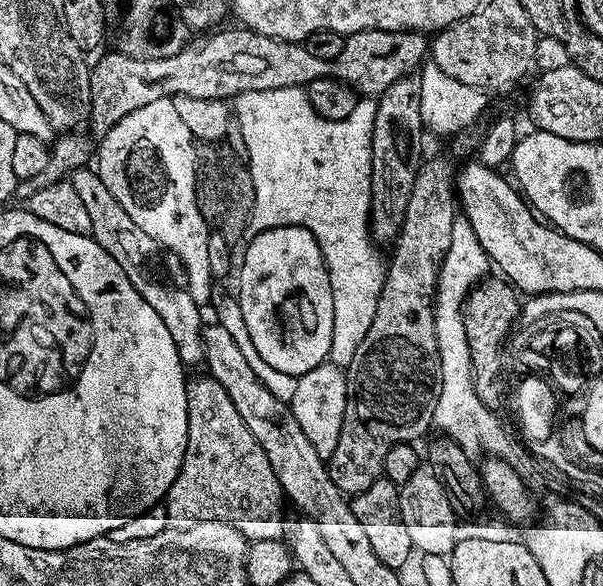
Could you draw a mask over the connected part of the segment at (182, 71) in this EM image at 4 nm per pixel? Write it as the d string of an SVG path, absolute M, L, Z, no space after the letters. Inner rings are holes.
M243 26L222 28L207 35L198 42L186 44L178 54L160 59L136 59L119 50L104 55L96 64L91 65L90 94L91 114L88 128L102 138L125 116L158 100L172 99L174 96L190 98L210 98L211 100L230 100L242 93L261 92L262 90L299 88L314 82L314 78L334 78L356 89L364 98L376 98L398 78L415 73L425 63L430 44L423 35L415 32L353 32L342 46L342 52L332 61L314 58L303 43L295 40L278 40L268 35L258 34Z

